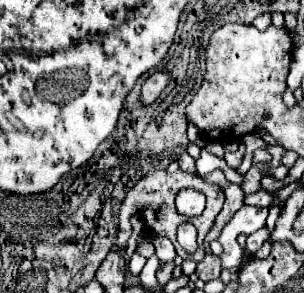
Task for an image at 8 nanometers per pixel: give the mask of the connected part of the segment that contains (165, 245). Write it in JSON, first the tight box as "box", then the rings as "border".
{"box":[152,238,176,264],"border":[[[154,238],[152,244],[156,246],[156,256],[158,256],[160,264],[166,264],[166,262],[174,260],[174,256],[176,256],[174,244],[168,238]]]}

